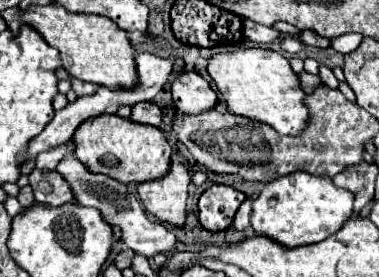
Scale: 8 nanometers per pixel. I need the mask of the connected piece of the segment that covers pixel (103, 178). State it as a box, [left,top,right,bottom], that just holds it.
[57,155,175,257]

